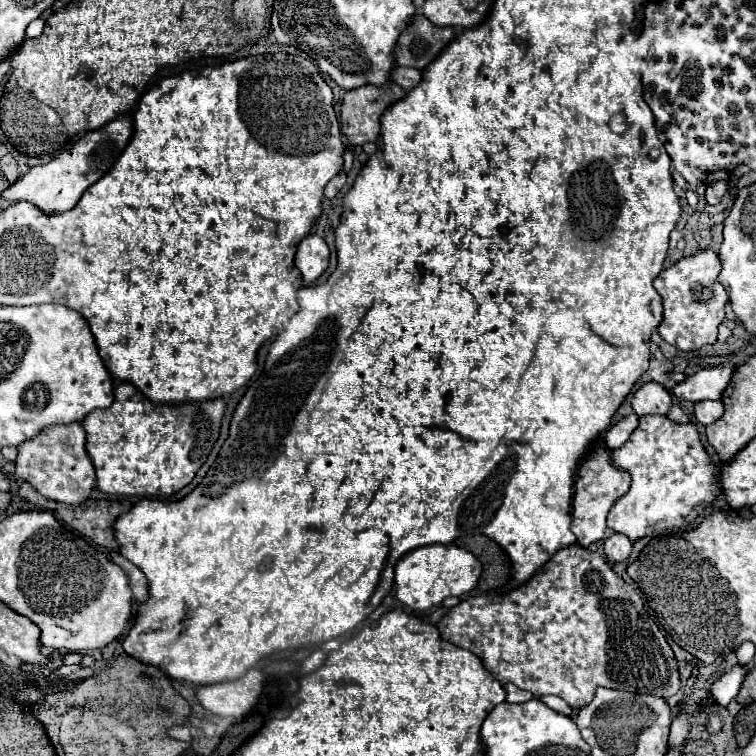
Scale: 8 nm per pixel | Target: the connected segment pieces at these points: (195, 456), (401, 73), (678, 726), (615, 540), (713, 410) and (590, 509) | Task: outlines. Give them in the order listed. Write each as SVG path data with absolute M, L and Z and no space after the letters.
M127 382L115 384L115 400L105 410L95 410L83 420L87 434L85 450L89 452L91 464L95 468L95 486L105 494L115 496L157 496L165 498L187 486L197 474L199 466L211 452L215 440L219 438L219 426L225 410L221 398L209 402L195 402L183 406L153 406L145 400L141 392L131 388Z
M397 67L391 73L391 80L409 91L421 81L422 71L411 67Z
M675 718L671 724L671 736L669 736L669 744L671 746L679 746L687 736L689 736L689 722L685 718Z
M613 532L613 534L605 540L605 554L607 554L607 560L609 560L609 562L627 560L629 554L631 554L631 548L633 548L633 542L631 542L627 536L617 534L617 532Z
M701 400L695 402L695 418L701 424L713 424L715 420L719 420L723 416L723 404L719 400Z
M601 444L599 448L595 448L589 458L583 460L579 472L577 472L577 480L575 480L575 496L573 496L573 522L571 522L571 532L577 536L577 542L581 546L589 546L597 540L601 540L605 536L605 518L611 510L611 506L615 504L615 500L619 496L623 496L629 490L629 474L617 470L615 466L611 466L609 462L609 450L605 448L605 444Z

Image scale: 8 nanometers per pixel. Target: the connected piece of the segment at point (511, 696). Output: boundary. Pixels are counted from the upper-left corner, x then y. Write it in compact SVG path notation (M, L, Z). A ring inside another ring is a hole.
M505 684L505 692L507 692L507 702L527 702L533 698L531 692L515 688L513 684Z

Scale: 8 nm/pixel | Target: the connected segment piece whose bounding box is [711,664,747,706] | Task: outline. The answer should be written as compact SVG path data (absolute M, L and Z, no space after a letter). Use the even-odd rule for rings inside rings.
M733 666L729 672L725 672L711 688L711 696L719 706L727 706L739 692L743 678L747 676L747 666Z

